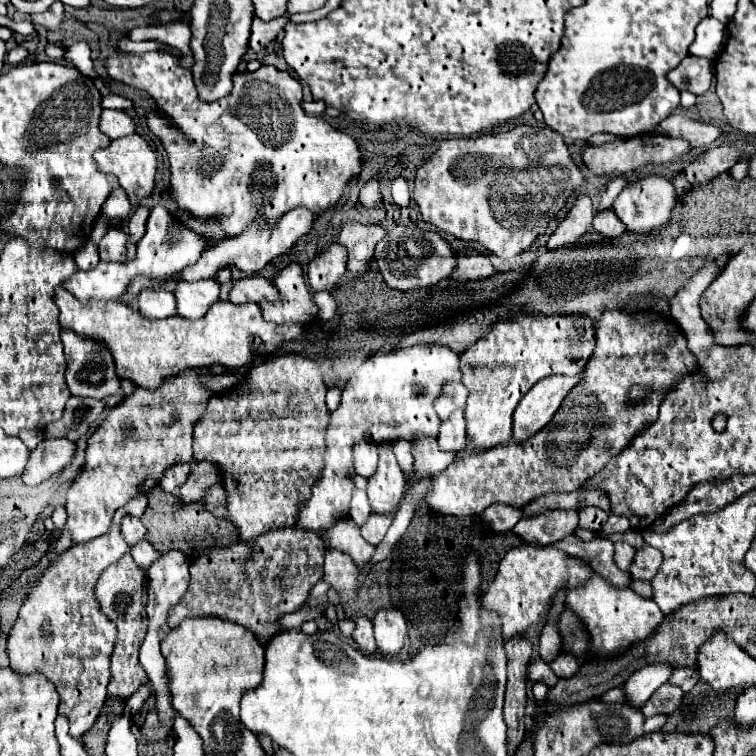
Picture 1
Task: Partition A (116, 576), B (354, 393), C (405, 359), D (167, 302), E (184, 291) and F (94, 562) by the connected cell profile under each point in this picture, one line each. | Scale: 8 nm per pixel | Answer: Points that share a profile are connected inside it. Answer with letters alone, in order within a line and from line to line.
A
B C
D
E
F

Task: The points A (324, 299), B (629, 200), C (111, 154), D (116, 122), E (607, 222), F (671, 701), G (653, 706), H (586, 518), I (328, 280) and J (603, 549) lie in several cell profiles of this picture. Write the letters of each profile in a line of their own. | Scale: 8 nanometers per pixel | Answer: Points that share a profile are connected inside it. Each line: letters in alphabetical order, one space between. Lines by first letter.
A
B
C
D
E
F G
H
I
J

